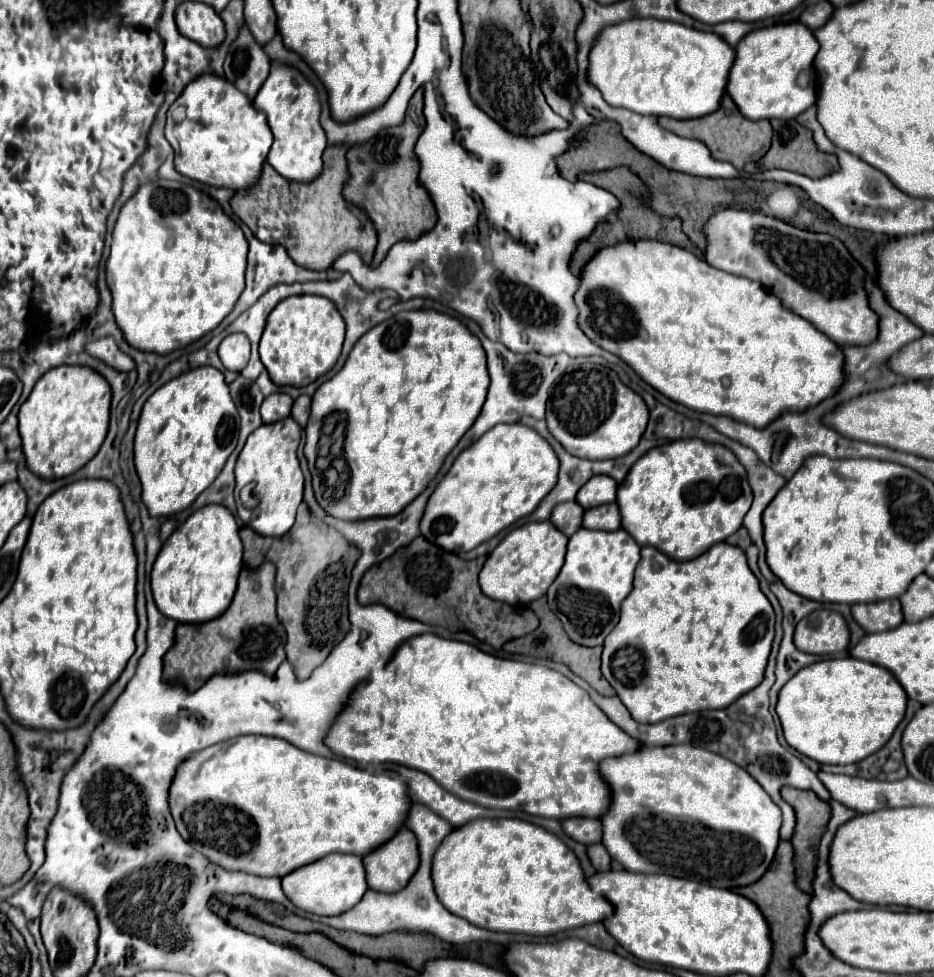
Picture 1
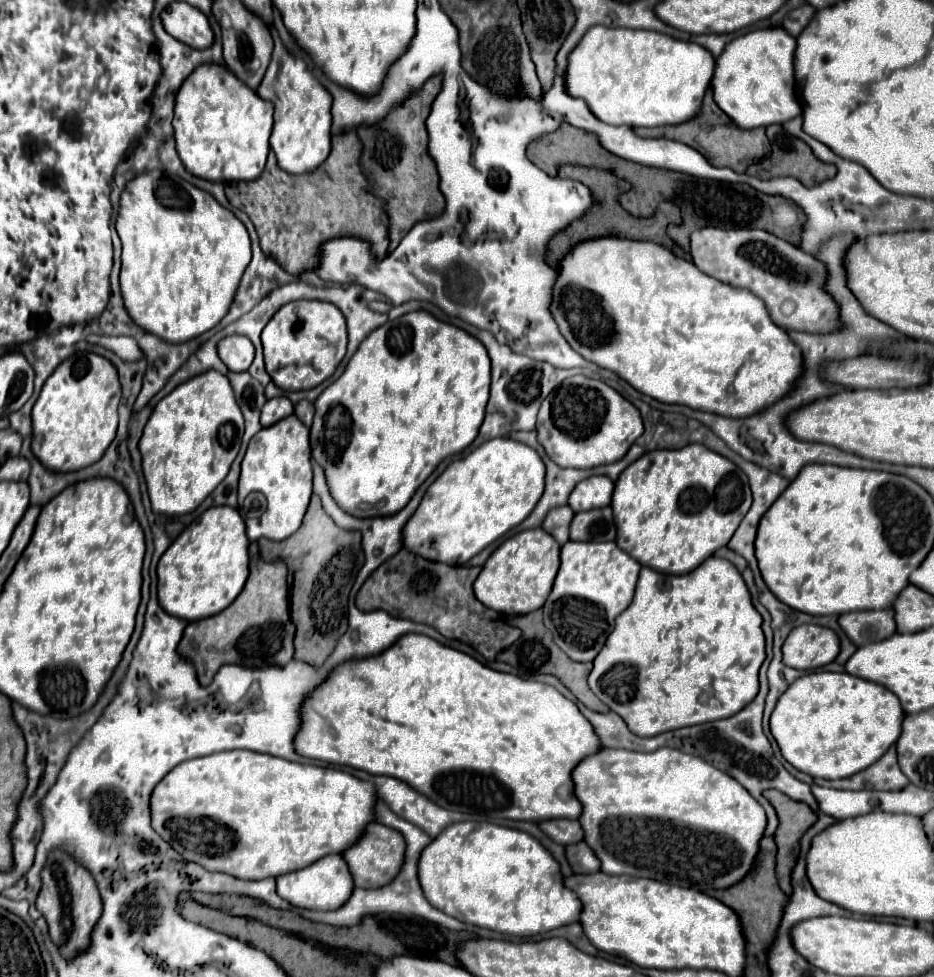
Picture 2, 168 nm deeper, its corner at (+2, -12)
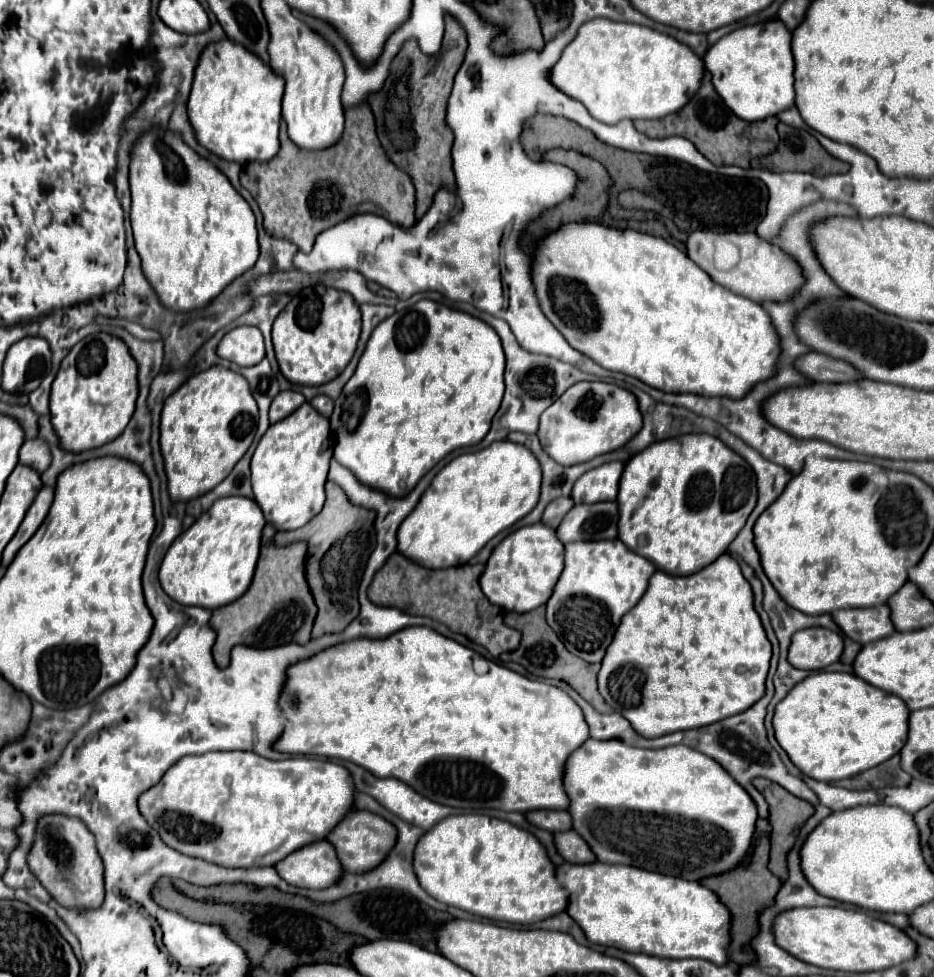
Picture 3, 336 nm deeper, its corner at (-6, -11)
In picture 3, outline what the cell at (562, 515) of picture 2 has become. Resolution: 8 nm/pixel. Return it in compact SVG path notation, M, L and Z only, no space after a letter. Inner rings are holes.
M559 497L559 499L551 501L551 503L547 505L543 517L541 517L541 523L557 529L557 527L561 525L561 519L567 515L567 511L571 511L573 505L575 505L575 503L573 503L571 497Z

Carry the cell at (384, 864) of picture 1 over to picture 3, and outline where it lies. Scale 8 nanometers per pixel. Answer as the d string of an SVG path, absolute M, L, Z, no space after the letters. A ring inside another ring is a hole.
M355 809L331 831L327 841L335 845L343 869L361 875L365 871L373 871L373 867L377 867L377 863L381 863L381 859L385 859L385 855L391 853L391 847L397 841L397 829L371 811Z

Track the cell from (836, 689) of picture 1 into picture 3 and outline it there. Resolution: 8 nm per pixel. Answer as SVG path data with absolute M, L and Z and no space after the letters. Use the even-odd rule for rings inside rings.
M819 671L797 683L787 693L787 697L777 705L773 727L779 745L805 775L817 781L839 781L839 779L855 777L899 753L907 741L907 731L909 731L907 717L909 717L909 709L905 707L903 699L899 699L897 695L889 695L887 691L869 685L851 673Z

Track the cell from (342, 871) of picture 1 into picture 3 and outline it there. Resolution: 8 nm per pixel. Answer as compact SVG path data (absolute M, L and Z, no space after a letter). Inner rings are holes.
M317 841L291 853L287 859L279 861L275 869L289 885L313 891L331 887L341 873L345 873L341 863L337 863L337 853L327 841Z

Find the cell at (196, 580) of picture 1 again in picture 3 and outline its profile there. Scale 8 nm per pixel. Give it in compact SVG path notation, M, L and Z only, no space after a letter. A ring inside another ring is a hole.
M223 497L203 513L187 531L183 531L161 563L161 587L181 605L197 605L217 609L239 599L253 581L259 557L259 541L265 519L253 499Z

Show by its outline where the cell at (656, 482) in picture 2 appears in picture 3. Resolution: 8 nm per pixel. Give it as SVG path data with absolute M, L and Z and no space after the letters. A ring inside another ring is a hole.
M681 435L653 443L629 459L619 483L619 539L637 555L649 559L669 575L691 575L723 555L743 529L757 503L757 485L751 465L713 435Z

